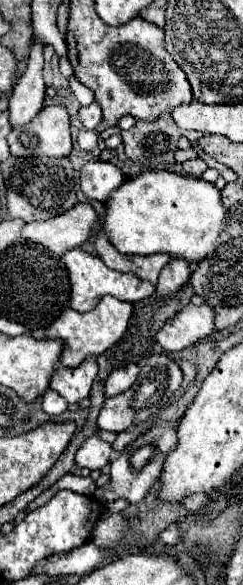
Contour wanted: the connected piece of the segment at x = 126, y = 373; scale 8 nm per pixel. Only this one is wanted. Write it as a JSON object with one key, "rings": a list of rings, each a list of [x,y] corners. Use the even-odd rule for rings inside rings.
{"rings":[[[128,364],[126,368],[114,370],[106,380],[106,398],[114,398],[114,396],[122,394],[124,390],[128,390],[136,382],[138,370],[140,368],[134,366],[134,364]]]}

